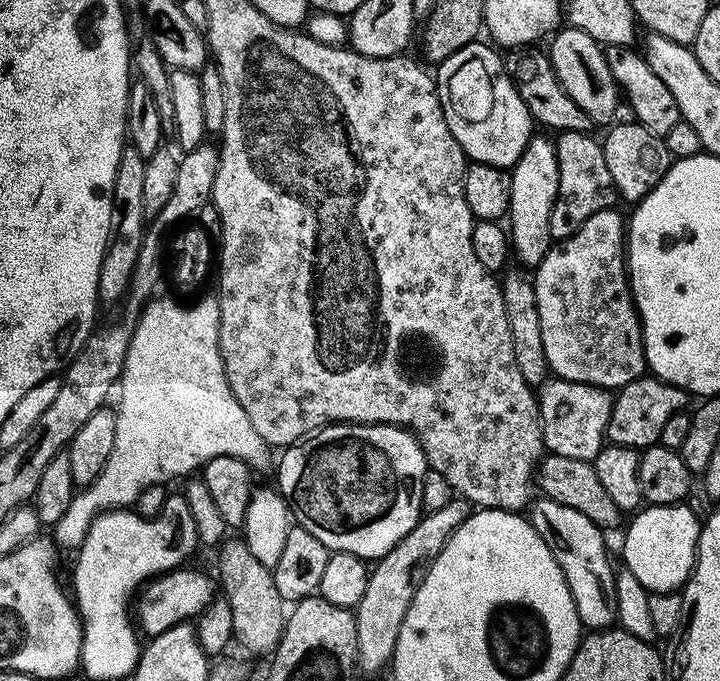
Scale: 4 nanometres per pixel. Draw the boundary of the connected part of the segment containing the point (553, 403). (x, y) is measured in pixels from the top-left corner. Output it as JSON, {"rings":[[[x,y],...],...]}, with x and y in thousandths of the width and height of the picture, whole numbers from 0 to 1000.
{"rings":[[[776,555],[758,558],[747,576],[757,659],[775,671],[824,677],[839,653],[851,586],[843,571],[819,567],[817,562]]]}

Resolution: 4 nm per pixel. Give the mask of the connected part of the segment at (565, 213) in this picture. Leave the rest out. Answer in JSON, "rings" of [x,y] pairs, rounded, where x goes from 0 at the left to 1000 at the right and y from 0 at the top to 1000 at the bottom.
{"rings":[[[779,194],[771,201],[775,232],[775,285],[769,308],[764,308],[764,344],[768,354],[792,349],[831,308],[857,298],[856,275],[842,244],[839,214],[826,198],[814,194]]]}

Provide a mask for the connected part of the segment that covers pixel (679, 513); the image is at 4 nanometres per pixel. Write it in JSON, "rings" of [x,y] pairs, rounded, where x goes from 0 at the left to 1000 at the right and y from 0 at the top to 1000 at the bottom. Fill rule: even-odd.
{"rings":[[[946,737],[943,740],[908,740],[896,744],[893,749],[885,750],[876,759],[878,764],[872,769],[872,783],[867,787],[867,822],[864,822],[865,833],[875,837],[875,843],[881,843],[881,849],[886,849],[886,855],[892,855],[892,860],[900,871],[908,869],[938,869],[949,865],[956,855],[956,847],[961,844],[961,833],[967,828],[967,797],[972,794],[972,778],[975,774],[974,759],[967,759],[964,753],[956,747],[954,739]]]}

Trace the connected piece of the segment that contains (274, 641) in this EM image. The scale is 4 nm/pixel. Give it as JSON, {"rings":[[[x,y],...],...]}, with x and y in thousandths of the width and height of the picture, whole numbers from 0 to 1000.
{"rings":[[[338,791],[321,793],[304,806],[303,863],[314,884],[319,884],[319,903],[325,906],[322,932],[326,944],[333,944],[344,957],[376,960],[383,956],[394,930],[397,883],[386,872],[386,860],[381,860],[378,836],[364,831],[364,825],[358,825],[358,819],[347,814],[347,802],[342,802]]]}

